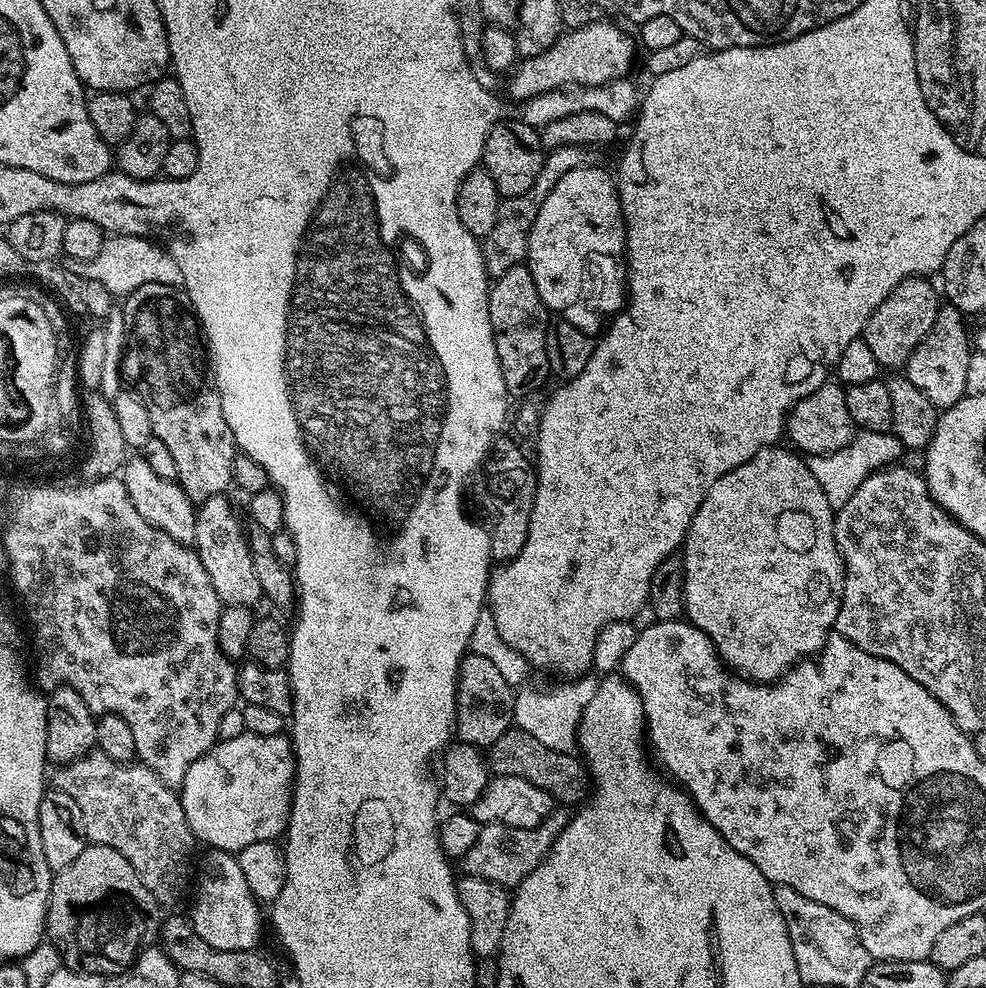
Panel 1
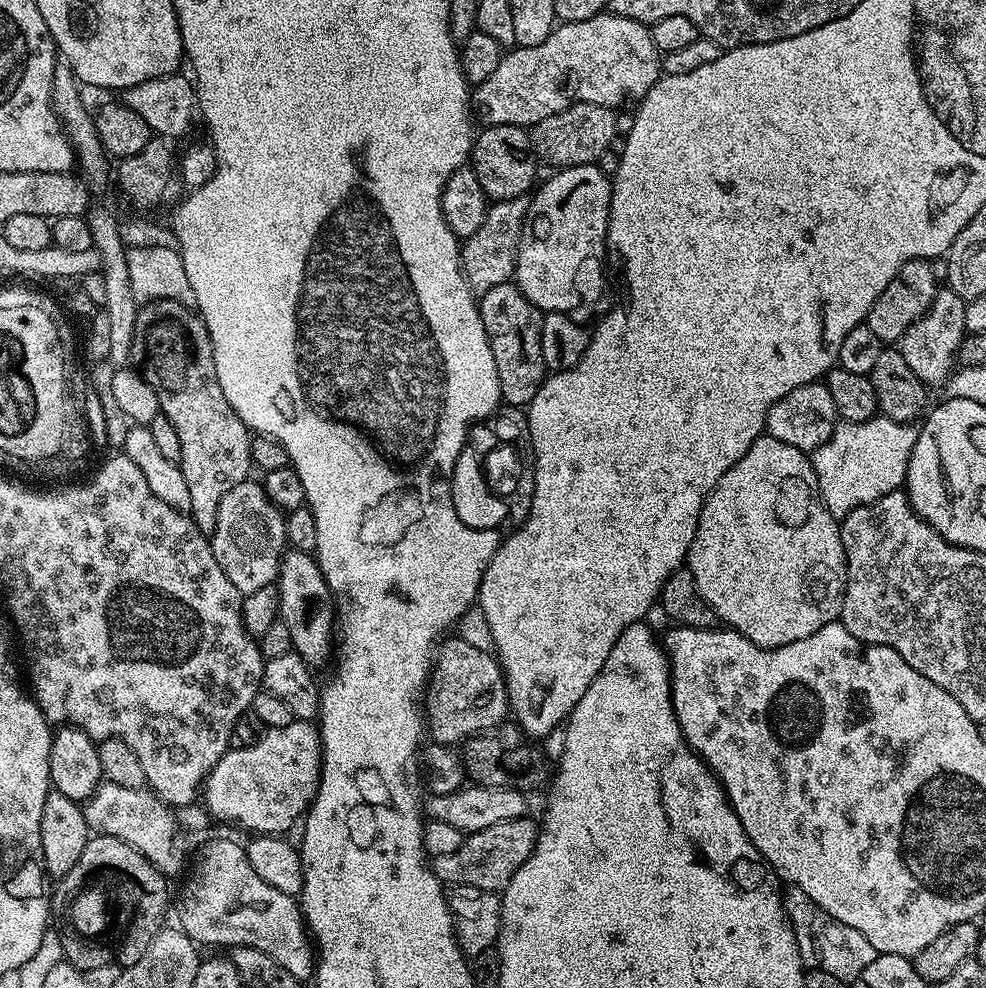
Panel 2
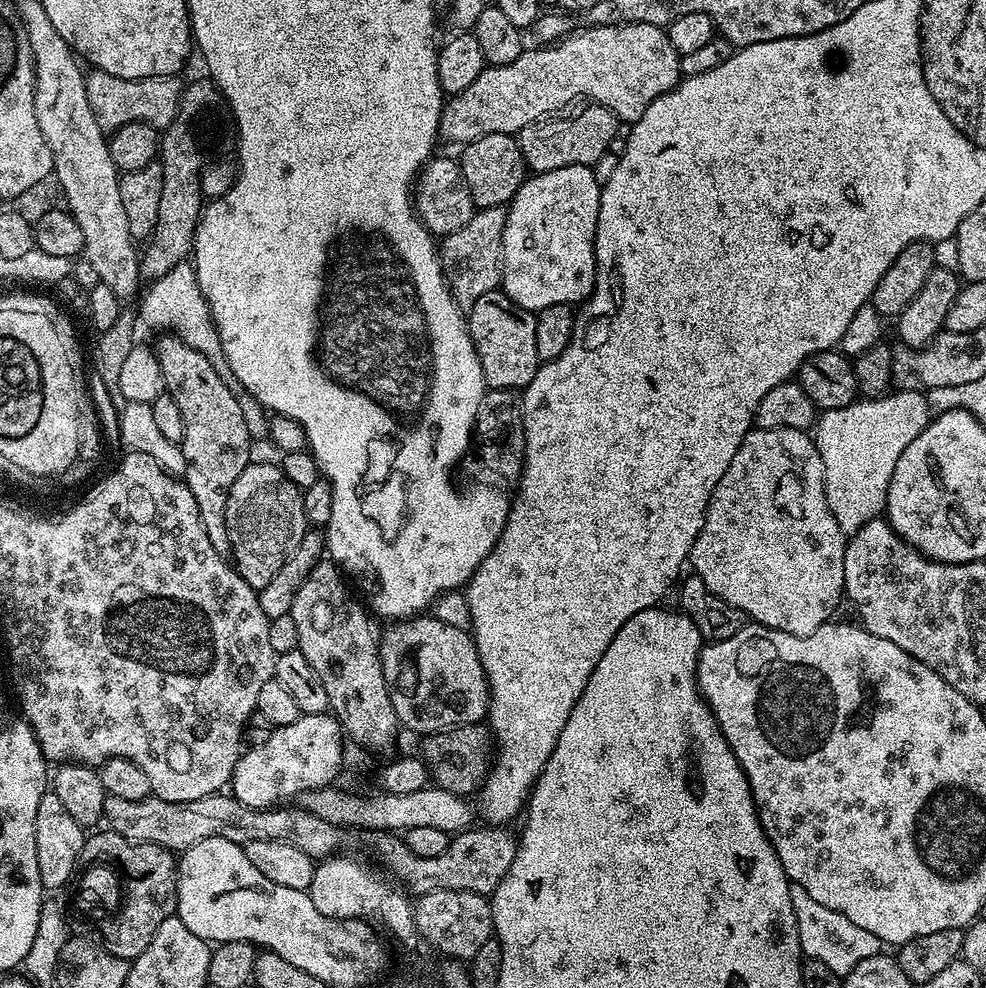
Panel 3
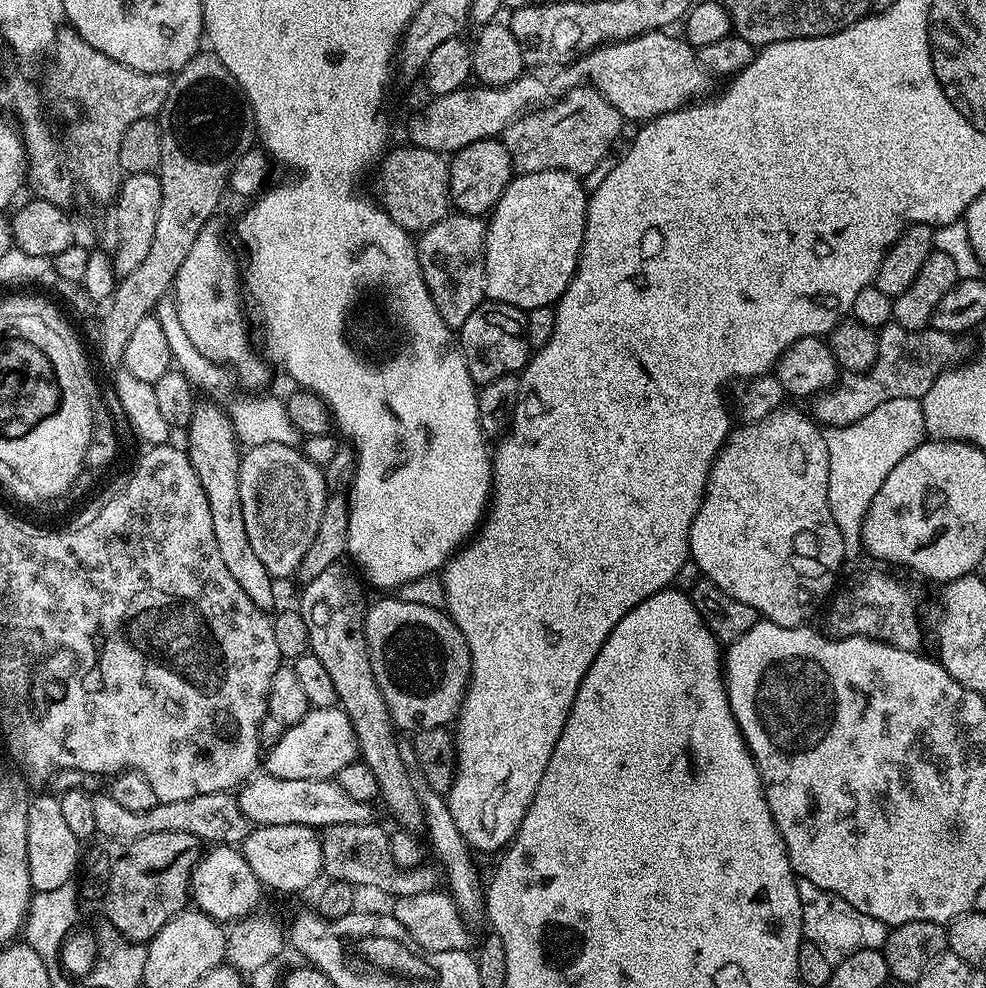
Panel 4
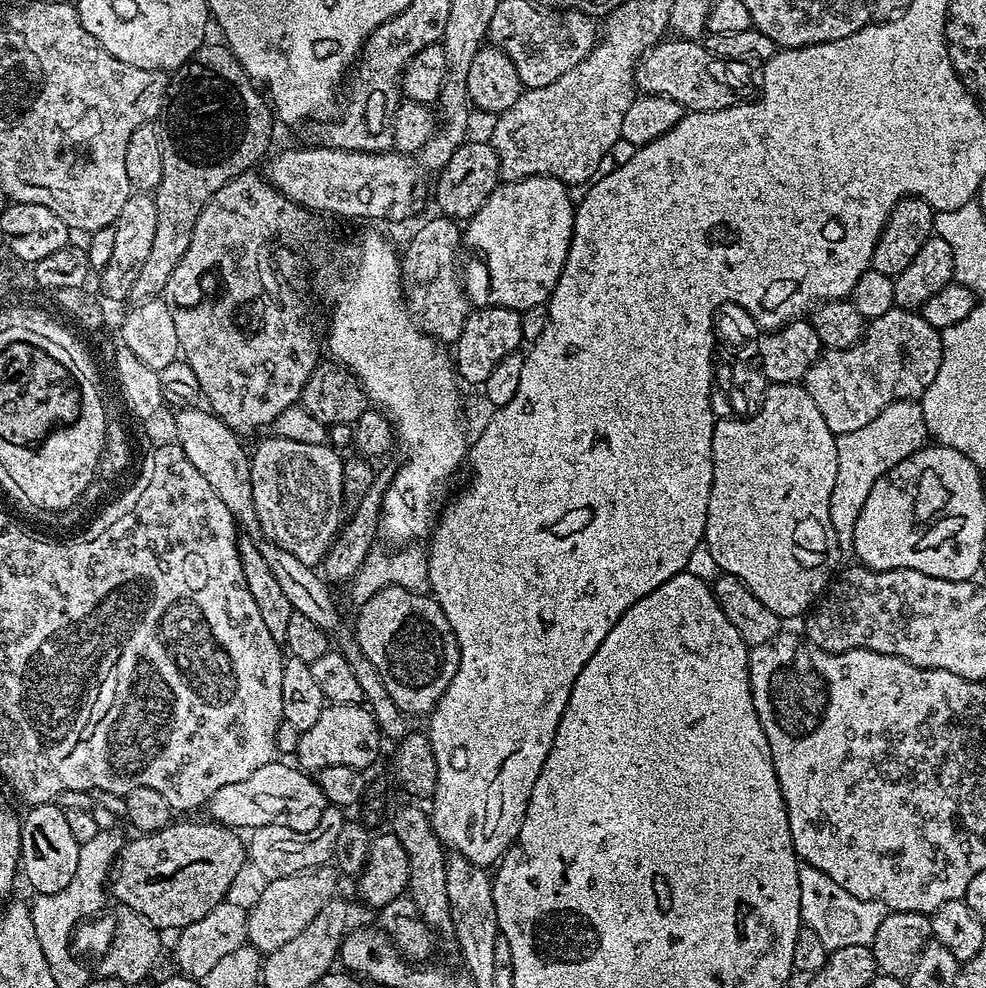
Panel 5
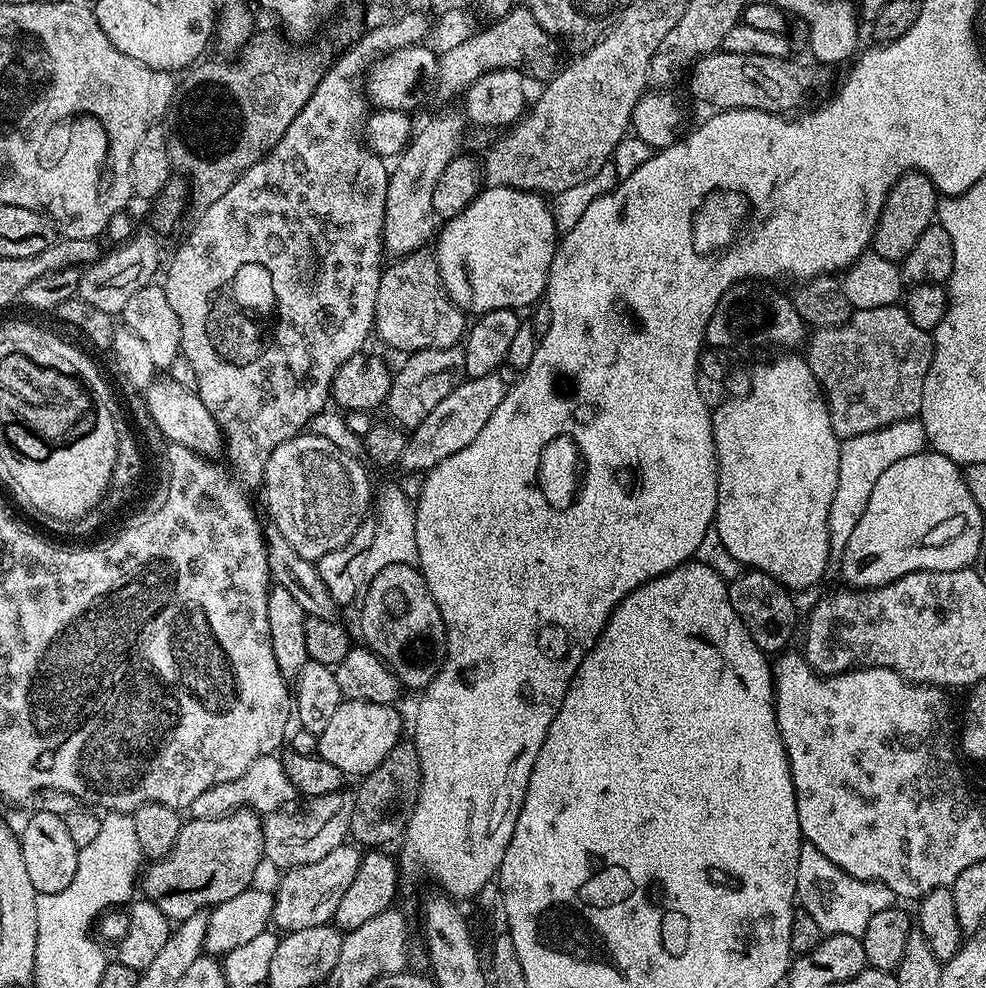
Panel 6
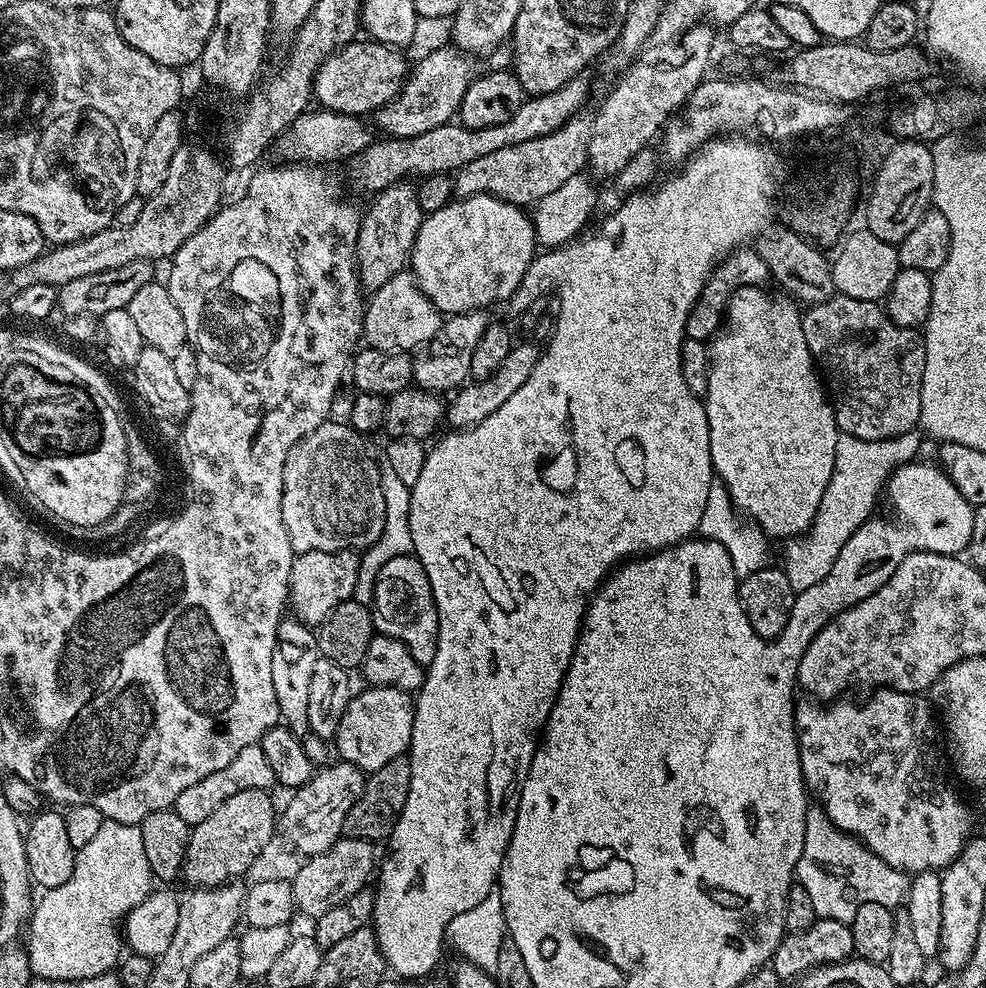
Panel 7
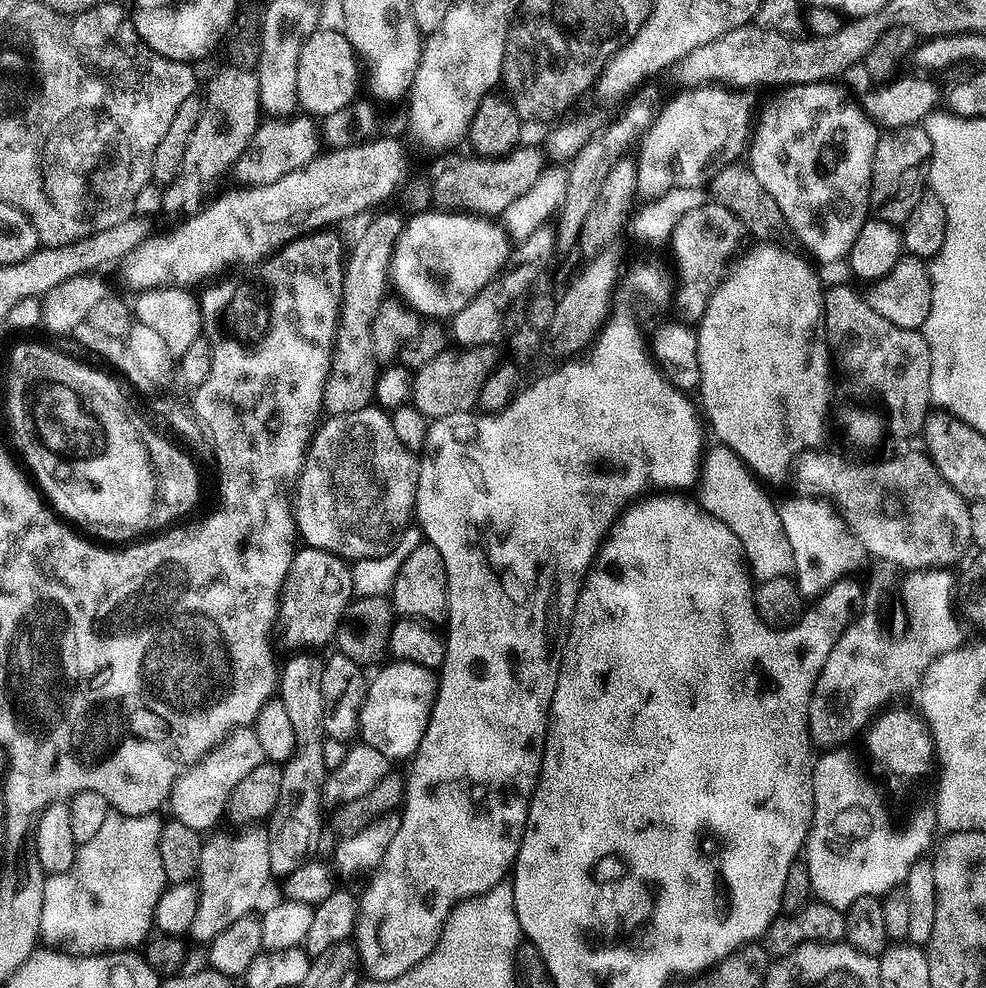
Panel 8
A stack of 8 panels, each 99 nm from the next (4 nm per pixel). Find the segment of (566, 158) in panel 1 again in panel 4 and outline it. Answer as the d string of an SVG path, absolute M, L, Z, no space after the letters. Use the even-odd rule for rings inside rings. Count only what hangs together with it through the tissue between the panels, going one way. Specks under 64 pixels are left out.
M449 214L442 222L434 222L425 232L419 233L416 240L418 266L422 270L422 278L430 290L430 298L434 298L434 306L438 306L438 314L446 322L446 326L459 330L462 322L470 318L477 306L483 304L484 295L484 229L485 221L479 216Z

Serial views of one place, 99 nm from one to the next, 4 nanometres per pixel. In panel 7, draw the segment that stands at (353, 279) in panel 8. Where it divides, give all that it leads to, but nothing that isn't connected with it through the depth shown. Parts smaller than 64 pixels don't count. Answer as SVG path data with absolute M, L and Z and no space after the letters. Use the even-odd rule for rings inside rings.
M411 183L391 184L383 192L375 193L368 212L363 213L360 233L356 243L356 267L360 274L361 289L377 292L394 274L405 271L412 259L412 247L426 213L420 205L420 197Z

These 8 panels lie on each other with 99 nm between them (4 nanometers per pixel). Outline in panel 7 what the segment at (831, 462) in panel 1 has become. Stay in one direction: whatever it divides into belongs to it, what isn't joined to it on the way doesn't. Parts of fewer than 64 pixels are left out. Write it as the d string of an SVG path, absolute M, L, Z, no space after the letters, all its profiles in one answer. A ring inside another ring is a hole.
M919 431L898 434L885 440L863 440L843 434L836 443L834 458L834 474L830 474L830 486L826 486L826 494L822 494L822 502L818 506L818 514L807 532L799 538L787 541L784 556L788 564L784 568L786 578L790 578L790 586L796 592L806 590L810 586L818 586L826 574L834 566L834 558L842 551L842 546L862 525L873 519L876 499L881 499L885 491L888 477L903 464L911 464L920 452Z

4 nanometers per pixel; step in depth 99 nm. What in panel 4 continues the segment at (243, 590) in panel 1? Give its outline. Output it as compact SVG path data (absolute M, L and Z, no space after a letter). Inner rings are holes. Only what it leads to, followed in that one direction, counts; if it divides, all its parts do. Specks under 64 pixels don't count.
M268 444L262 446L249 447L247 451L240 457L240 497L242 498L242 519L246 522L246 538L250 538L250 547L254 550L254 554L258 554L259 561L262 566L274 578L280 576L295 577L298 566L302 562L303 555L306 550L310 548L310 542L314 542L314 534L318 534L318 522L322 522L322 510L326 506L330 493L327 484L324 481L324 470L319 464L315 464L310 458L301 452L299 447L292 447L290 445Z

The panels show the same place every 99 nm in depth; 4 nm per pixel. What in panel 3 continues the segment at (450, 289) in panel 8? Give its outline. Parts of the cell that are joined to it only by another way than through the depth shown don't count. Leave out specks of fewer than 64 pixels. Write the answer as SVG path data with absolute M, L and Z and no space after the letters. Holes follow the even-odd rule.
M587 164L562 166L558 170L537 172L525 179L506 208L506 226L502 230L504 271L502 291L528 312L540 312L546 306L579 305L592 294L596 284L596 227L601 184Z

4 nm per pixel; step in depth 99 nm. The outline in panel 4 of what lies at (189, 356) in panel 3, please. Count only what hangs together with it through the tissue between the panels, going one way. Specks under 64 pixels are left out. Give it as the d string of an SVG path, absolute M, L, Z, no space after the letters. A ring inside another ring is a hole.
M197 403L186 429L188 444L186 451L194 470L198 474L198 482L202 482L202 490L206 490L206 500L210 502L210 518L214 518L214 538L218 541L218 554L222 554L222 562L230 574L234 574L234 582L246 590L246 598L254 602L254 606L265 610L277 607L274 577L262 566L258 554L250 547L250 538L246 538L246 522L242 519L242 498L240 497L240 457L242 445L236 439L234 426L219 403Z

